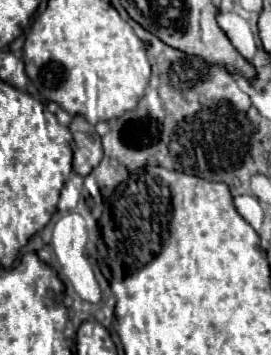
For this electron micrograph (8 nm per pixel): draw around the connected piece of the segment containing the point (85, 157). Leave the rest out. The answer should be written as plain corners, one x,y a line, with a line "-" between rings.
76,114
70,124
70,132
74,136
74,162
72,168
80,176
90,174
102,160
102,142
96,134
94,126
86,122
82,114

